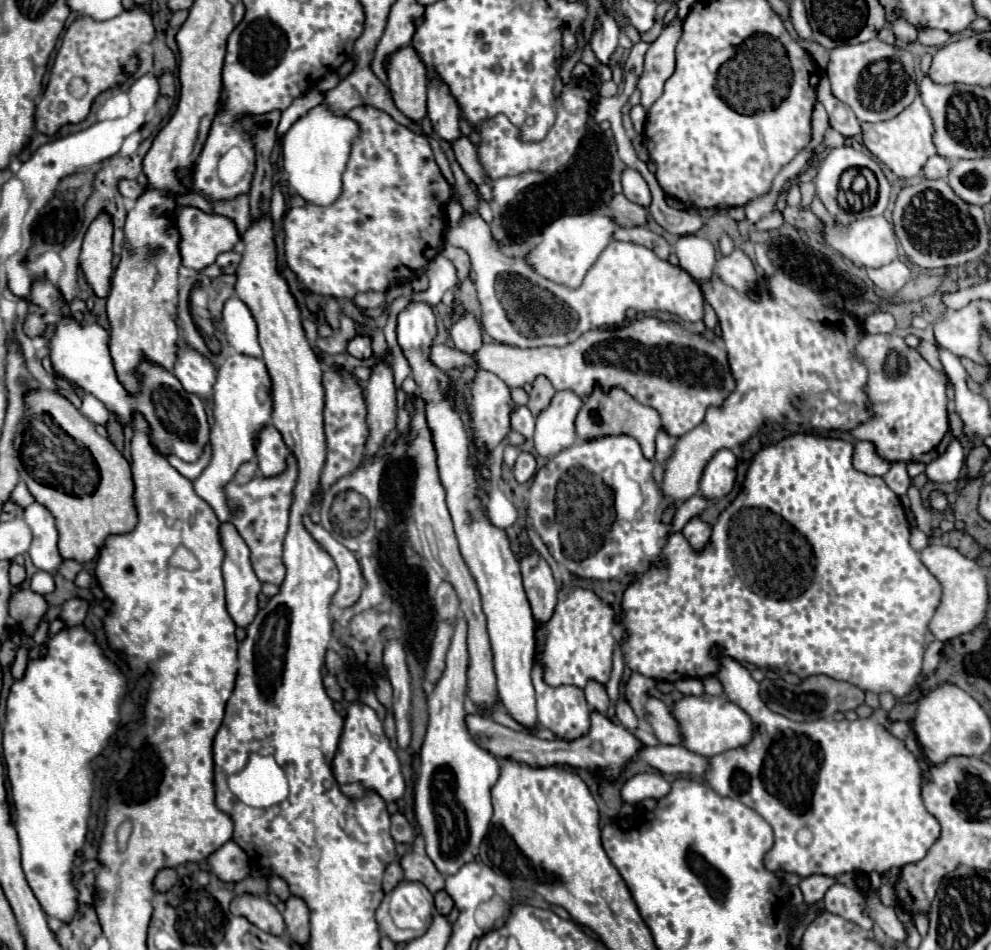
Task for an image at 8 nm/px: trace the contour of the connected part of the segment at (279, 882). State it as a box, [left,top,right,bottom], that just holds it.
[268,876,290,900]

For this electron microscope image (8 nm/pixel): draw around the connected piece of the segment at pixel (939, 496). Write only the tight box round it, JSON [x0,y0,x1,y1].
[930,490,950,514]

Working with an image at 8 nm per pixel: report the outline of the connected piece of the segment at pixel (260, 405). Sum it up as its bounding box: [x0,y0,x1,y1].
[194,354,272,522]

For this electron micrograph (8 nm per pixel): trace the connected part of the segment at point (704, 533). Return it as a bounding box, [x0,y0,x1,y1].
[682,516,712,550]

